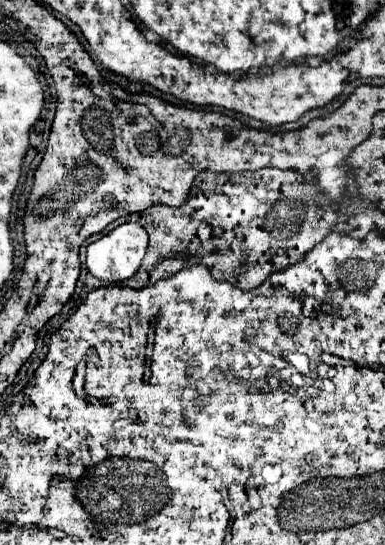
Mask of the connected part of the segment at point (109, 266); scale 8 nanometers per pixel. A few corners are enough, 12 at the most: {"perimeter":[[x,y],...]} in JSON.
{"perimeter":[[126,222],[86,248],[86,268],[104,282],[128,280],[148,232]]}

